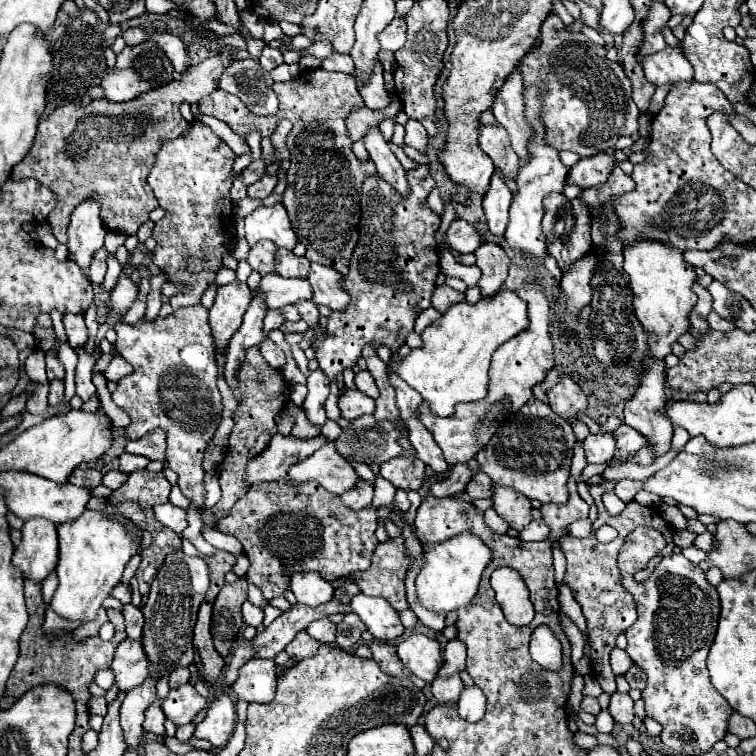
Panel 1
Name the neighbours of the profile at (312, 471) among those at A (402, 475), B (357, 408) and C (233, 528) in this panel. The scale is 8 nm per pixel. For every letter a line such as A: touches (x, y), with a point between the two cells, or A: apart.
A: apart
B: apart
C: touches (316, 481)

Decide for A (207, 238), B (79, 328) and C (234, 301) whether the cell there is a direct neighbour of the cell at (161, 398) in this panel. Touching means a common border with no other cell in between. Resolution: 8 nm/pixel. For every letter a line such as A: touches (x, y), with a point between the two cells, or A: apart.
A: touches (186, 306)
B: apart
C: touches (211, 332)

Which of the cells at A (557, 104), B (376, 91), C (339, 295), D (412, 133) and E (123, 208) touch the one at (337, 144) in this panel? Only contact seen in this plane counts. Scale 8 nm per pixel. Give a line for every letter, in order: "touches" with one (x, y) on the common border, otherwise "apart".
A: apart
B: touches (361, 96)
C: touches (330, 267)
D: apart
E: touches (208, 95)

